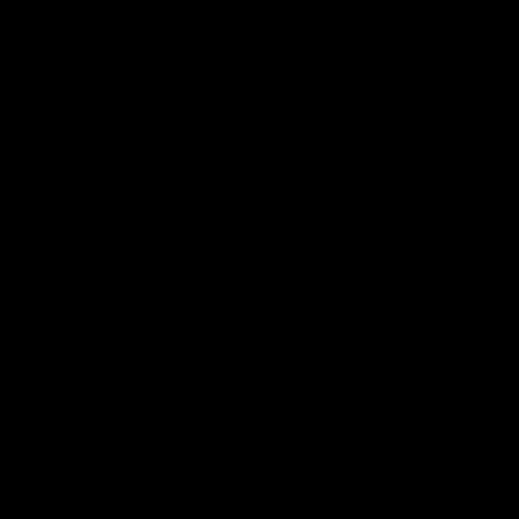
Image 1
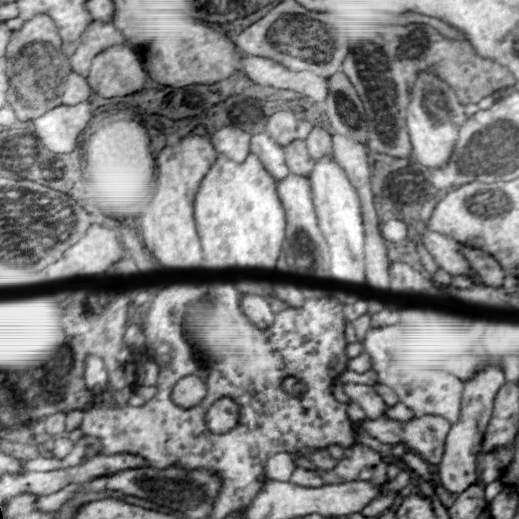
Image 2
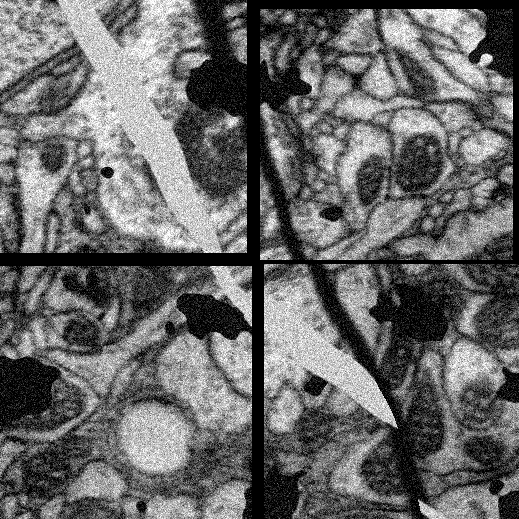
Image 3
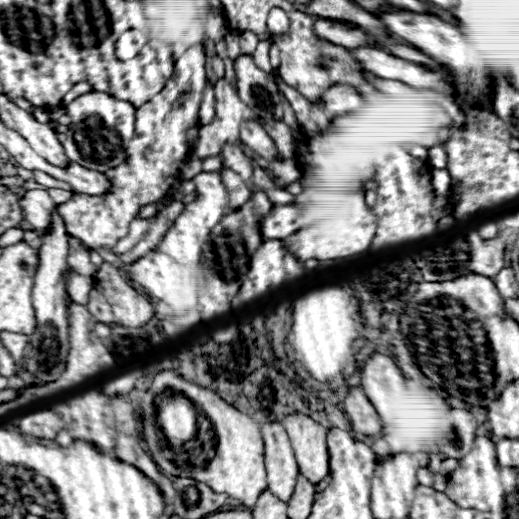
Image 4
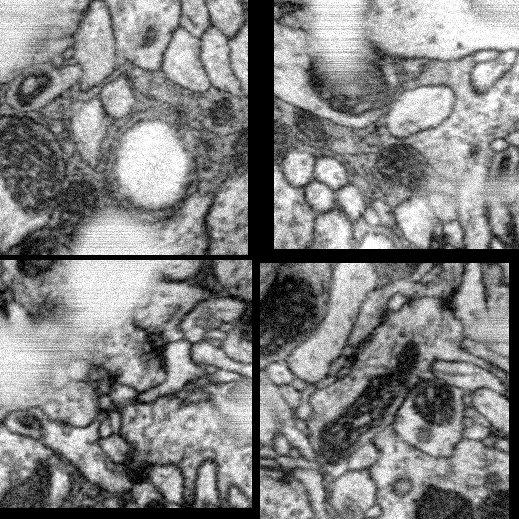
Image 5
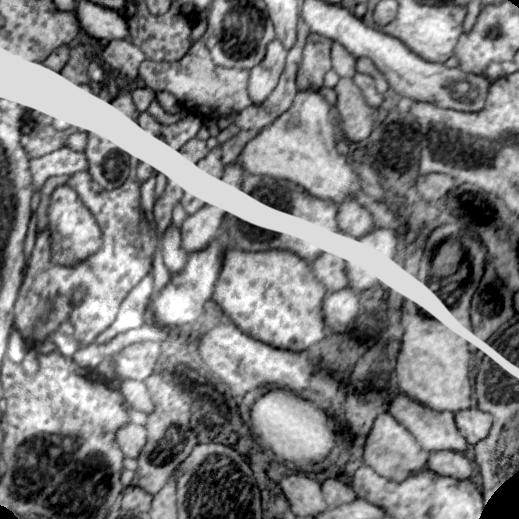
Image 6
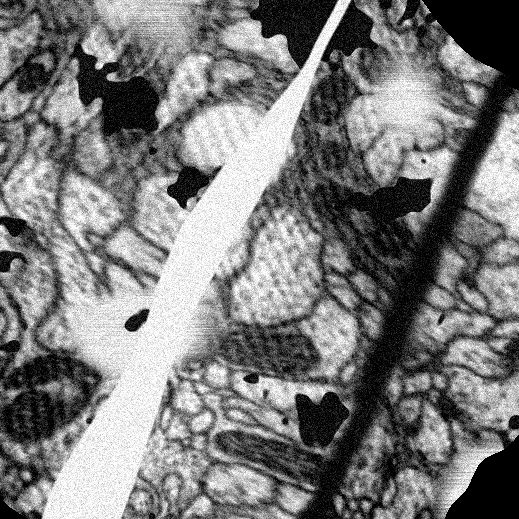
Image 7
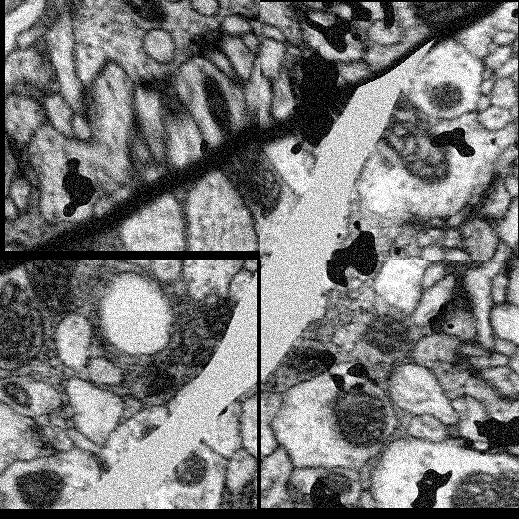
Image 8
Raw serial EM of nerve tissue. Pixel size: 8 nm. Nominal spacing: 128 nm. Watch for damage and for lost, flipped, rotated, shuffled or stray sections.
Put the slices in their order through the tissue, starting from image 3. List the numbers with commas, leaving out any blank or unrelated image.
3, 2, 6, 4, 5, 8, 7

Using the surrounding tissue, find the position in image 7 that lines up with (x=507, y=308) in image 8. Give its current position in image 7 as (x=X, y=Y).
(x=469, y=367)

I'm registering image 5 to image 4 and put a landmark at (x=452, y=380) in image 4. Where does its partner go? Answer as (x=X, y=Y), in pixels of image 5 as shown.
(x=32, y=126)

